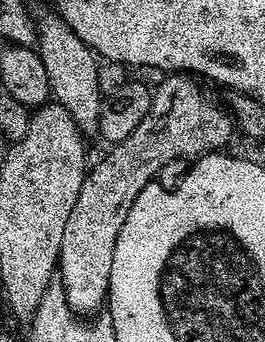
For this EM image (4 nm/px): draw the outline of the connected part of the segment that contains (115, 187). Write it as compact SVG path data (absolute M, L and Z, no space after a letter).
M197 79L191 80L189 83L186 83L185 80L174 80L171 84L166 84L166 87L162 88L161 95L158 95L158 99L154 103L153 115L148 115L148 118L138 127L133 134L130 135L128 140L122 145L113 149L105 157L105 160L98 167L95 167L93 171L89 173L89 176L86 179L86 185L83 188L83 193L80 194L80 200L76 204L75 212L72 214L72 220L68 223L67 233L64 234L64 244L62 253L59 256L58 267L60 269L60 287L67 294L68 306L74 311L75 315L79 318L90 318L93 317L93 312L98 312L107 307L108 301L110 299L110 279L112 278L112 258L116 258L116 244L120 238L120 230L124 230L124 222L128 222L128 214L132 210L132 206L140 194L147 188L148 185L155 183L159 179L158 175L165 170L169 164L174 164L177 160L190 160L189 162L197 161L199 158L208 156L211 154L221 153L223 150L229 149L226 148L230 144L230 139L233 136L236 136L236 125L229 113L229 111L217 108L208 97L202 93L203 85L199 83Z

